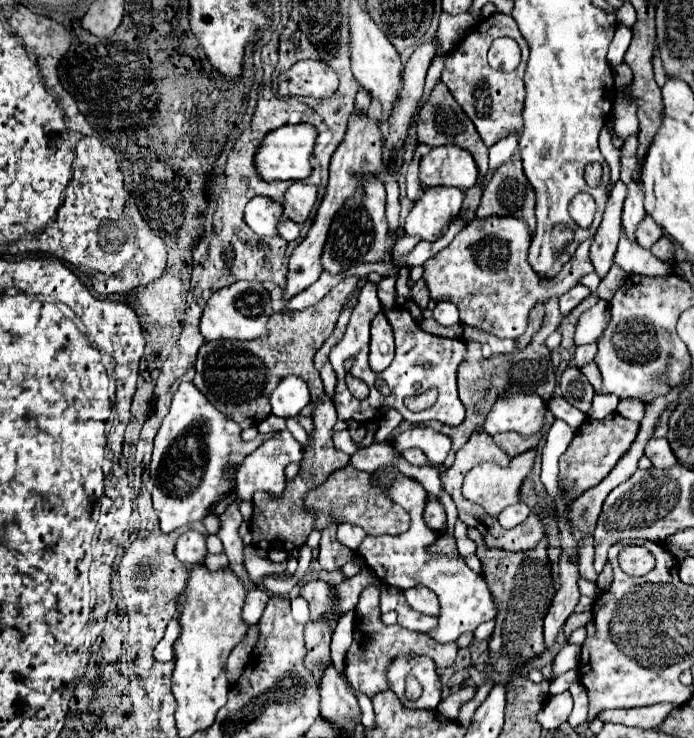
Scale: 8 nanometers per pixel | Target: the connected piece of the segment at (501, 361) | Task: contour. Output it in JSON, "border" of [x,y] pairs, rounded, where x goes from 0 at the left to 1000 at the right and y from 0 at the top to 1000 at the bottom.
{"border":[[[794,404],[785,409],[785,434],[780,447],[768,455],[765,466],[751,474],[751,477],[739,477],[731,482],[707,482],[707,485],[696,485],[693,482],[693,466],[690,463],[679,463],[670,461],[673,466],[673,482],[670,488],[661,493],[659,499],[659,520],[661,520],[661,539],[670,547],[673,564],[670,572],[659,580],[633,575],[633,572],[615,572],[612,577],[627,580],[627,585],[644,588],[650,593],[650,602],[670,602],[673,593],[679,591],[679,585],[687,577],[696,577],[699,572],[699,561],[710,553],[710,545],[716,542],[716,537],[725,534],[725,528],[731,526],[733,518],[739,518],[742,528],[754,528],[754,531],[774,531],[782,542],[791,542],[791,537],[800,528],[800,504],[797,504],[797,493],[794,493],[794,477],[785,472],[785,461],[794,450],[803,447],[808,436],[808,423],[805,423],[805,404]]]}

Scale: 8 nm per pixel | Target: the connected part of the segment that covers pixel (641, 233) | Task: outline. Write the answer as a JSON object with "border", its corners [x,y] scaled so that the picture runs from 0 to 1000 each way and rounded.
{"border":[[[929,293],[915,312],[915,322],[927,336],[938,336],[952,320],[955,320],[955,309],[950,304],[944,304],[944,298],[938,298],[938,293]]]}

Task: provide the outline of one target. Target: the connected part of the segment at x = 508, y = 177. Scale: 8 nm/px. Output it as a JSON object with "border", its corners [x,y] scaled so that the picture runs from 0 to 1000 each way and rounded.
{"border":[[[751,214],[722,222],[699,260],[687,293],[742,293],[759,301],[762,317],[771,320],[771,260],[754,233]]]}

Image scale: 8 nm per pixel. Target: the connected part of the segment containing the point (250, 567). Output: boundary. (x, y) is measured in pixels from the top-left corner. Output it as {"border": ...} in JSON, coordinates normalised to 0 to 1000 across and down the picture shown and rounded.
{"border":[[[353,740],[353,770],[356,770],[356,775],[359,775],[359,783],[362,783],[362,786],[365,786],[365,789],[367,789],[367,791],[370,791],[370,789],[376,789],[376,786],[379,786],[379,783],[382,783],[382,780],[385,780],[385,778],[408,778],[411,775],[411,764],[414,764],[415,755],[421,753],[421,755],[424,755],[427,757],[429,757],[429,755],[431,755],[431,745],[425,744],[425,745],[419,745],[419,748],[415,748],[415,753],[414,753],[414,756],[408,762],[396,763],[396,762],[390,762],[390,759],[388,759],[388,756],[376,756],[376,753],[370,753],[370,751],[367,751],[367,748],[370,748],[370,745],[367,745],[367,743],[365,743],[365,740]]]}

